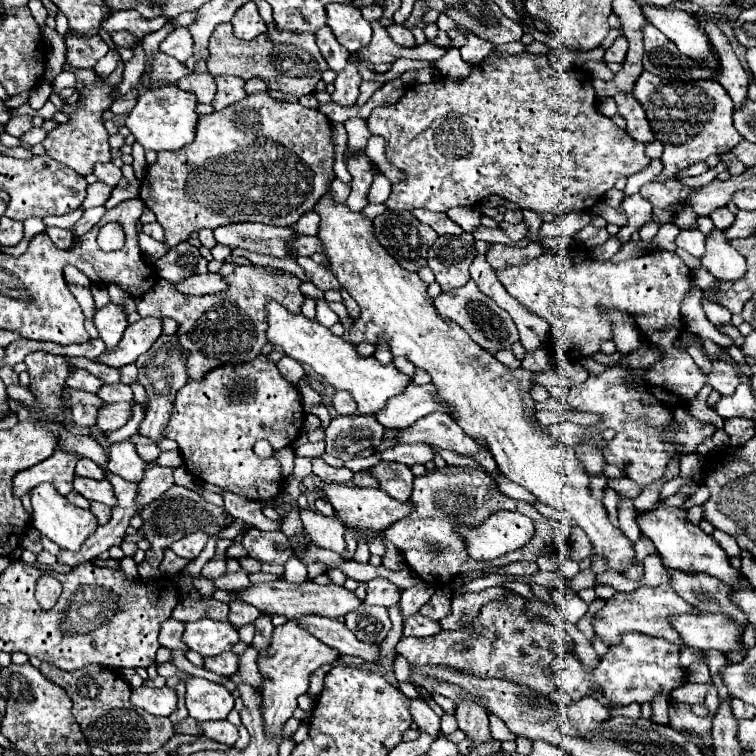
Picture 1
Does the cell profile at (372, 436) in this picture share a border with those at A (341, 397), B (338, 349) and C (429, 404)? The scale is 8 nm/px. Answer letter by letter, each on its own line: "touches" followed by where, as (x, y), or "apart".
A: touches (347, 414)
B: touches (365, 414)
C: touches (378, 421)

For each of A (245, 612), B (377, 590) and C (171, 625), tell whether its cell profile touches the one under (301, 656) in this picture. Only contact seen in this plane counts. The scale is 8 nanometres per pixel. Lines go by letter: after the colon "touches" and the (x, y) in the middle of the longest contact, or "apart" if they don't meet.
A: apart
B: apart
C: apart

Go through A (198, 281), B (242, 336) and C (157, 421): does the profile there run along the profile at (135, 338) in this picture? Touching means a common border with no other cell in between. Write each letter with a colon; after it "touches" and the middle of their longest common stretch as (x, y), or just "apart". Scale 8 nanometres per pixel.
A: apart
B: touches (152, 315)
C: touches (148, 349)

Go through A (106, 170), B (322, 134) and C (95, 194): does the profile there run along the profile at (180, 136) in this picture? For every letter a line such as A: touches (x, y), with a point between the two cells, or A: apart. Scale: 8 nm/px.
A: apart
B: touches (188, 143)
C: apart

